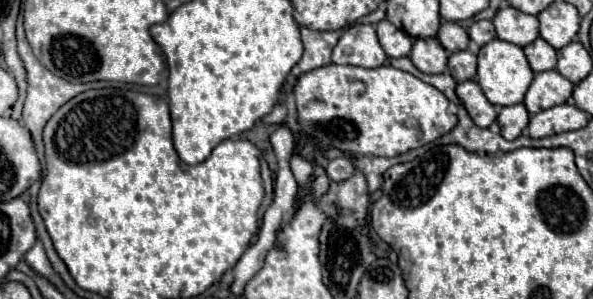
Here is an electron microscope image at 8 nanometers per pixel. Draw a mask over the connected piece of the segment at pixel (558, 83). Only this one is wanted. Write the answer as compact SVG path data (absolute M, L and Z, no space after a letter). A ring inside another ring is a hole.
M555 69L541 71L535 75L533 83L529 85L529 91L525 95L525 107L527 111L539 113L541 109L549 109L553 105L565 103L573 93L573 83L565 77L561 77Z

